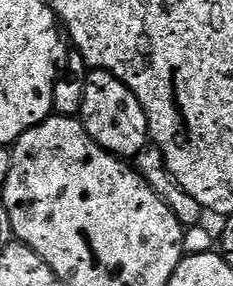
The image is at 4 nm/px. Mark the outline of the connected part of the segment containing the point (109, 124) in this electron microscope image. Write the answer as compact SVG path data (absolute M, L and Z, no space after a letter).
M93 70L85 79L85 95L79 121L104 150L116 154L119 158L136 159L137 153L151 142L149 121L131 88L127 88L125 82L120 82L118 78L102 70Z

